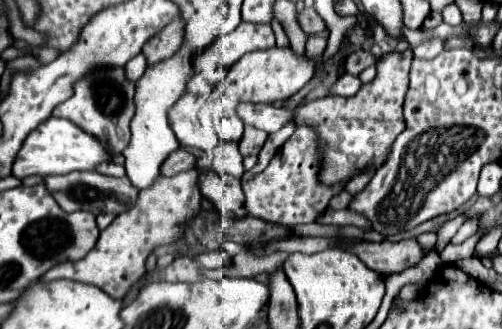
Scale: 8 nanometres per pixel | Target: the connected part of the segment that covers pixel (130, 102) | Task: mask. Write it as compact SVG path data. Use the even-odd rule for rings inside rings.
M94 68L84 74L78 82L74 82L74 94L54 108L54 116L72 120L76 126L86 130L88 134L96 134L104 142L108 142L112 154L120 154L130 140L130 122L136 110L134 104L136 82L126 78L124 68Z

